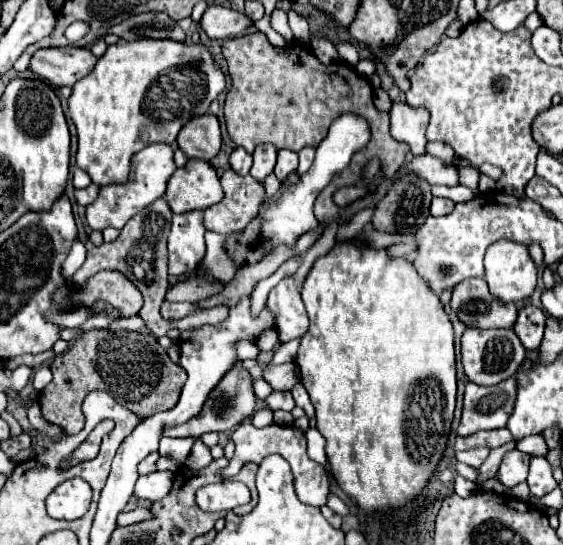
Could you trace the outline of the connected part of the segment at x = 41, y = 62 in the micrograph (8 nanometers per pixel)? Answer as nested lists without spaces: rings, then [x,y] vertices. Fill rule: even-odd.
[[[45,48],[33,54],[29,68],[53,82],[55,86],[73,86],[77,80],[87,76],[95,66],[97,58],[89,48]]]

